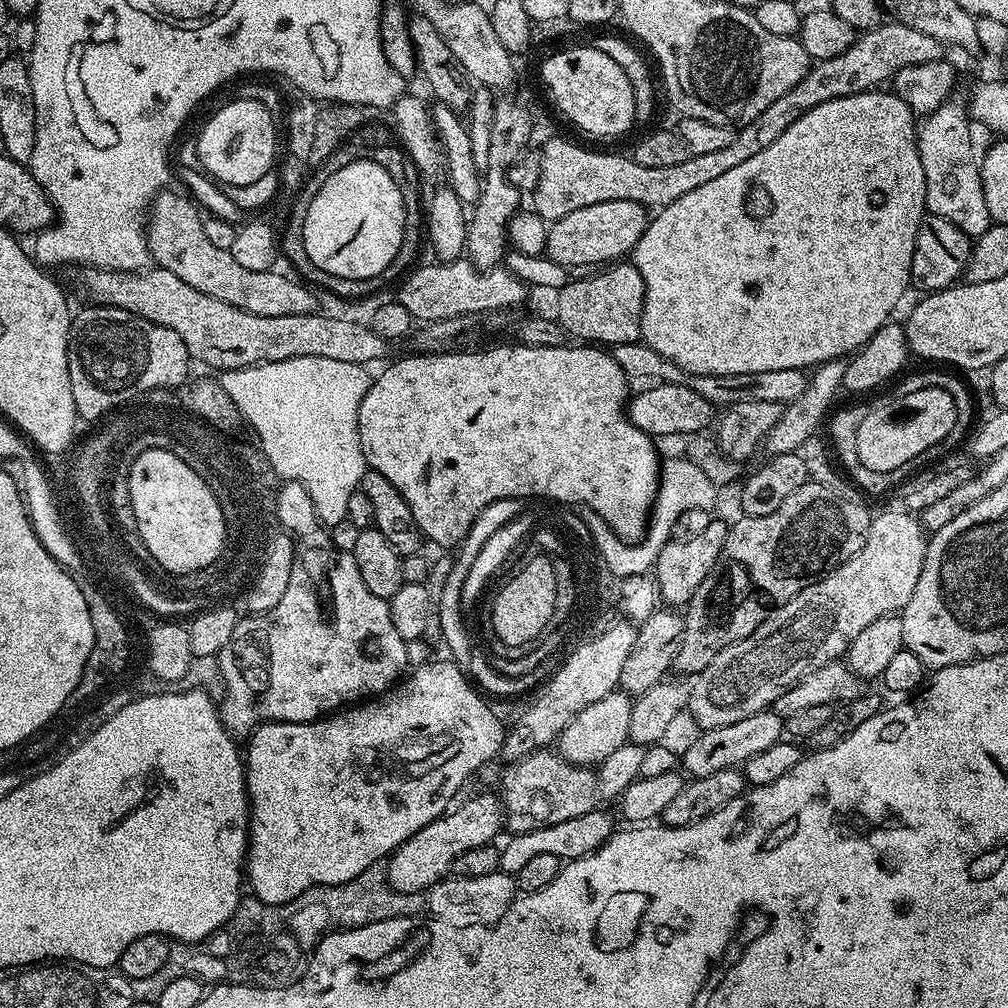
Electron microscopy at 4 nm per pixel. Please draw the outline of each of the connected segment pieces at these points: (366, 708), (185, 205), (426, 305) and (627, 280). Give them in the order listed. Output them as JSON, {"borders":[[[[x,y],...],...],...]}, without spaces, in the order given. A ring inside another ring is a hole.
{"borders":[[[[432,658],[427,664],[413,667],[410,675],[399,686],[393,686],[387,692],[375,698],[369,698],[355,706],[345,707],[319,720],[310,722],[278,722],[270,720],[258,725],[247,737],[248,752],[243,753],[244,785],[248,791],[248,854],[246,857],[246,884],[251,895],[266,904],[291,904],[297,900],[307,888],[323,884],[345,884],[358,874],[362,874],[370,866],[380,864],[392,855],[402,842],[406,842],[422,826],[434,822],[449,811],[454,794],[465,787],[468,779],[475,777],[486,764],[493,763],[499,757],[500,747],[504,744],[506,724],[492,713],[485,697],[477,692],[470,683],[465,669],[451,659],[438,660]]],[[[165,190],[151,205],[146,231],[148,254],[155,267],[170,270],[170,274],[178,274],[178,278],[182,278],[186,286],[194,286],[194,290],[202,290],[202,294],[210,294],[210,298],[221,300],[250,314],[281,316],[317,311],[318,305],[312,297],[313,289],[307,283],[299,279],[291,280],[276,272],[277,270],[245,270],[238,266],[238,262],[234,262],[231,251],[218,250],[218,246],[213,246],[206,238],[205,217],[201,209],[187,195],[184,196]]],[[[467,258],[431,263],[413,267],[399,285],[399,302],[406,306],[406,310],[410,310],[416,322],[445,320],[455,316],[475,317],[486,312],[512,310],[530,293],[530,288],[504,266],[481,270],[475,268]]],[[[616,262],[603,270],[581,276],[584,276],[581,280],[569,279],[565,287],[555,293],[556,323],[569,337],[577,336],[580,339],[577,341],[592,346],[637,343],[640,340],[644,305],[644,279],[635,263]],[[592,274],[593,276],[588,276]]]]}

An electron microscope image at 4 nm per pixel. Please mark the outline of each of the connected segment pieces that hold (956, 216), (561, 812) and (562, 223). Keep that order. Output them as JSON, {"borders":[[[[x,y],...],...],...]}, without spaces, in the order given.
{"borders":[[[[957,98],[945,100],[938,110],[927,113],[919,121],[916,129],[916,145],[922,158],[922,174],[926,174],[925,209],[931,215],[946,218],[954,222],[969,238],[986,234],[994,221],[990,210],[986,210],[986,194],[982,190],[980,160],[976,148],[972,145],[970,112]]],[[[541,750],[503,769],[498,795],[504,806],[509,833],[538,830],[581,817],[595,809],[598,804],[596,773],[591,767],[571,764],[559,751]]],[[[629,200],[594,202],[594,206],[582,206],[582,210],[566,214],[566,218],[551,221],[545,242],[546,256],[567,270],[588,270],[593,266],[619,261],[635,249],[638,238],[642,238],[648,228],[649,219],[643,204]]]]}

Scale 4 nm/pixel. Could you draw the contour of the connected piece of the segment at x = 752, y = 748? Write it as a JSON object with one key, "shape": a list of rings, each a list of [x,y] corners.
{"shape":[[[765,710],[758,714],[750,714],[750,718],[730,722],[730,726],[703,729],[699,735],[697,740],[689,742],[684,756],[682,752],[683,771],[692,778],[706,778],[706,774],[714,774],[717,770],[740,768],[750,758],[754,758],[754,754],[770,750],[770,746],[779,744],[785,735],[784,717],[771,710]]]}

